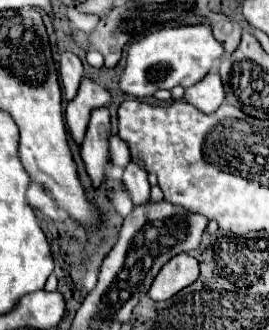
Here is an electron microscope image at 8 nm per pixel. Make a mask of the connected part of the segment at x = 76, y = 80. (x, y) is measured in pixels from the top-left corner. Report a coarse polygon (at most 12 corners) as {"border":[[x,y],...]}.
{"border":[[60,53],[64,99],[74,99],[82,81],[82,61]]}

